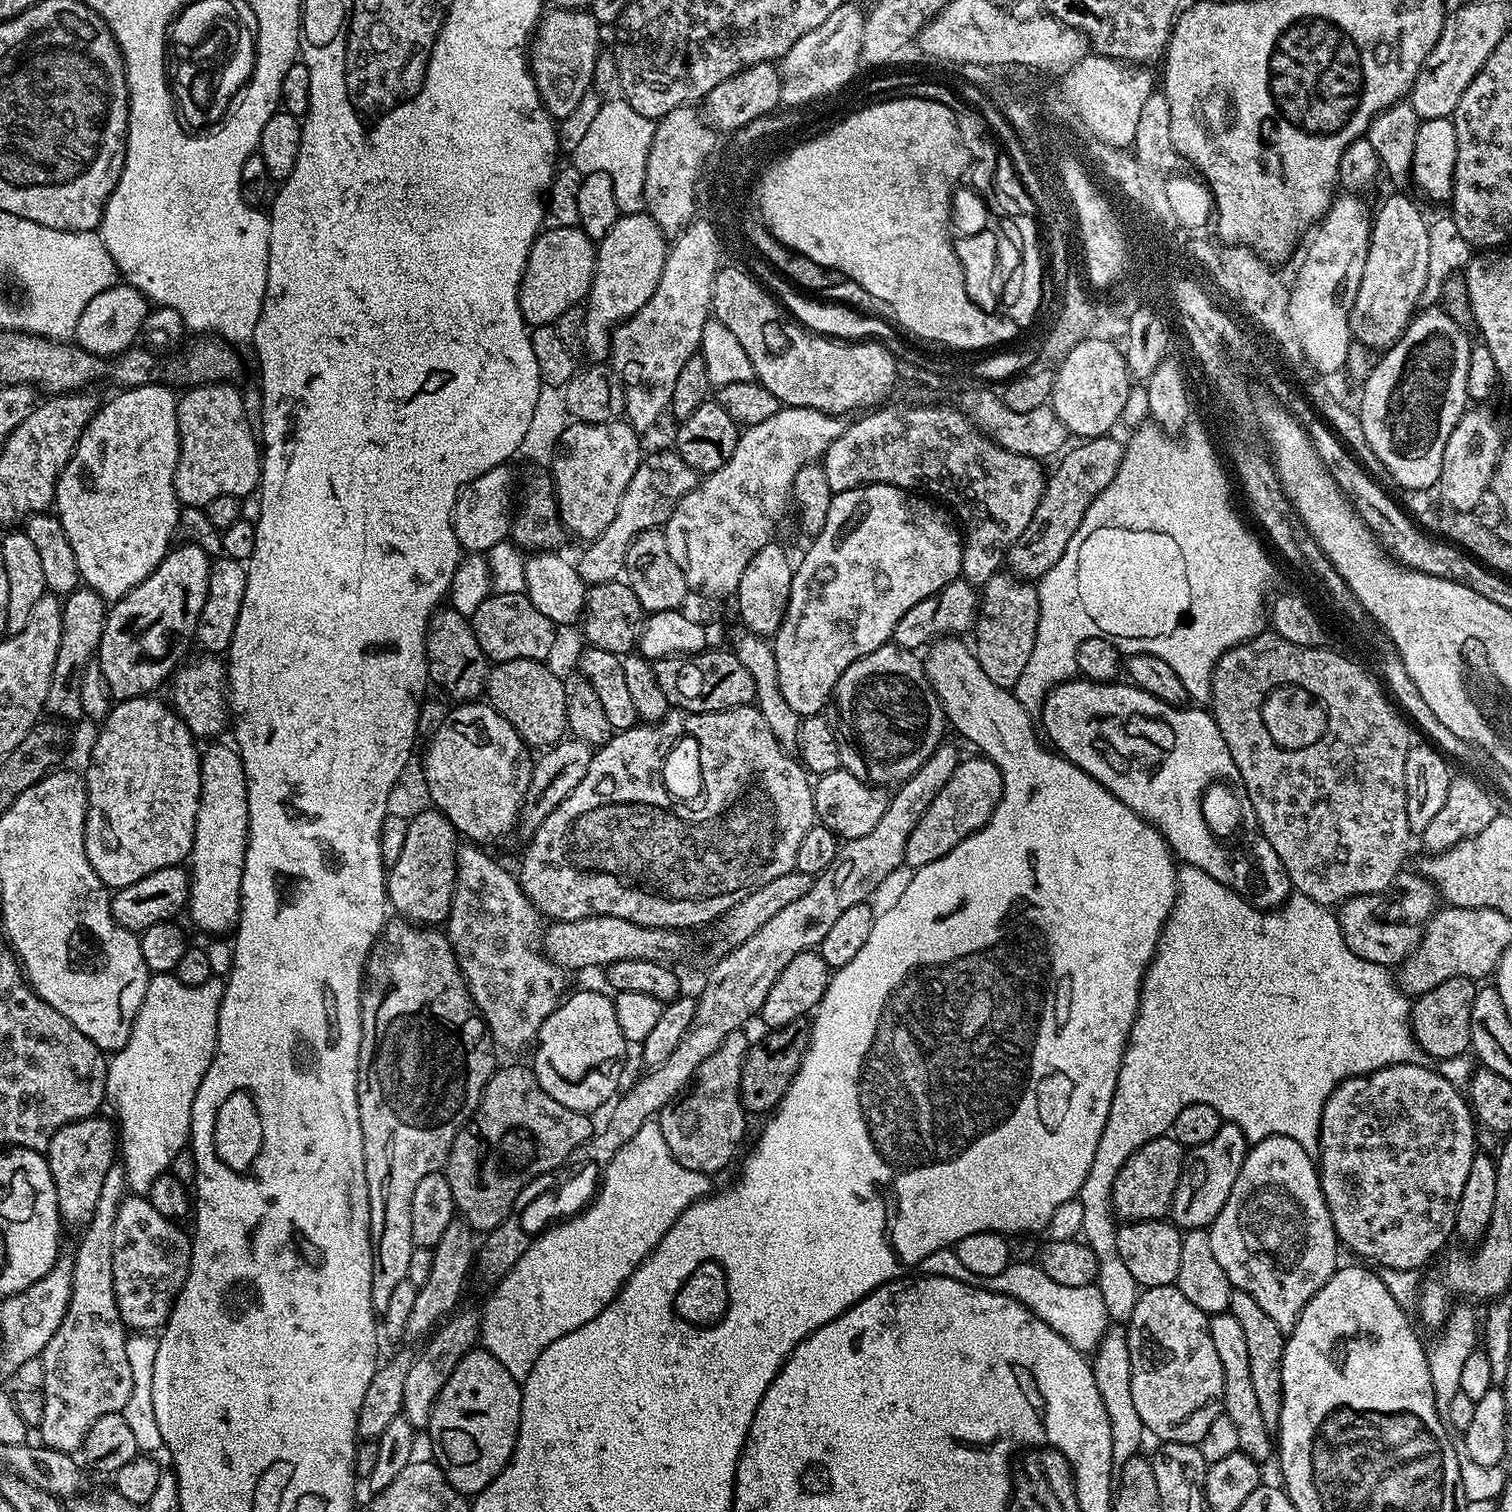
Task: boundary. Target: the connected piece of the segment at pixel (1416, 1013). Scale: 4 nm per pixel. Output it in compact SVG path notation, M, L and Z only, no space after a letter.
M1455 976L1442 986L1434 986L1426 994L1415 997L1412 1005L1412 1036L1416 1044L1423 1050L1425 1057L1443 1062L1455 1056L1465 1055L1472 1043L1470 1034L1470 1010L1474 1010L1474 998L1478 988L1465 976Z

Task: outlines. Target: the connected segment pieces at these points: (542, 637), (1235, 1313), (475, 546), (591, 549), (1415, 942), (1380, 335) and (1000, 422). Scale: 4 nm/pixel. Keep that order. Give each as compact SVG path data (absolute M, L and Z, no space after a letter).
M497 592L488 595L474 610L470 619L474 630L474 638L478 638L478 646L482 646L482 650L487 654L489 661L496 664L510 662L511 660L539 660L544 662L549 659L547 656L551 654L552 647L556 644L557 625L552 624L550 618L546 618L546 614L541 614L534 607L534 602L530 602L530 598L524 592L518 594Z
M1233 1291L1228 1311L1234 1318L1238 1318L1246 1337L1246 1350L1250 1354L1250 1379L1254 1381L1254 1395L1266 1422L1266 1430L1273 1434L1279 1433L1283 1396L1282 1360L1286 1333L1278 1330L1274 1318L1270 1318L1270 1314L1266 1314L1266 1310L1262 1310L1262 1306L1258 1306L1258 1302L1254 1302L1254 1298L1250 1298L1250 1294L1245 1292Z
M507 463L494 466L460 489L452 511L452 525L465 553L487 554L495 544L509 539L514 515L514 492L512 496L512 472L508 467Z
M675 450L668 452L652 452L641 459L638 470L634 470L634 478L630 478L630 486L626 486L626 494L622 494L622 501L618 504L618 511L614 521L610 522L606 530L598 539L591 541L587 548L575 561L579 577L585 585L605 584L619 579L623 575L628 547L642 534L651 528L663 529L670 518L674 506L698 483L698 474Z
M1402 870L1397 874L1395 884L1386 892L1355 896L1339 905L1342 938L1346 938L1346 946L1350 946L1358 958L1385 966L1399 966L1420 945L1428 921L1437 911L1438 893L1436 887L1419 871L1408 871Z
M1388 196L1384 205L1376 212L1376 217L1371 217L1372 236L1368 239L1368 253L1364 277L1360 280L1356 301L1348 311L1348 329L1352 332L1353 341L1365 349L1380 348L1387 350L1400 339L1408 321L1417 311L1419 295L1426 283L1427 270L1429 269L1429 221L1424 220L1420 208L1408 196Z
M984 386L977 388L980 388L977 392L966 393L958 401L958 404L964 415L995 444L1002 445L1003 448L1014 454L1037 458L1052 455L1055 457L1065 447L1066 433L1064 427L1062 422L1052 413L1051 407L1043 406L1028 410L1026 413L1019 413L1016 410L1008 409L996 392L987 392L989 389Z

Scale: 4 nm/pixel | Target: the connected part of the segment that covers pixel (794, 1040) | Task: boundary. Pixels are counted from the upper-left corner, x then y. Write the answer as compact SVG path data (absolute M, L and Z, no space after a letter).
M807 1019L795 1020L786 1026L767 1033L761 1044L753 1043L746 1054L746 1062L742 1066L742 1082L740 1083L740 1101L745 1113L764 1112L768 1114L780 1103L786 1094L794 1074L800 1069L802 1058L808 1049L808 1040L812 1030Z

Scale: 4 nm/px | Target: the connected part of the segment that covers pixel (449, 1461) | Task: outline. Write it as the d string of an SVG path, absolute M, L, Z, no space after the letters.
M467 1352L458 1366L454 1366L454 1374L450 1374L446 1386L442 1386L434 1402L426 1429L426 1435L432 1439L431 1455L446 1474L450 1486L465 1494L481 1492L508 1465L516 1449L516 1435L520 1433L520 1390L521 1385L510 1378L506 1366L502 1366L502 1362L498 1362L498 1358L489 1352Z

